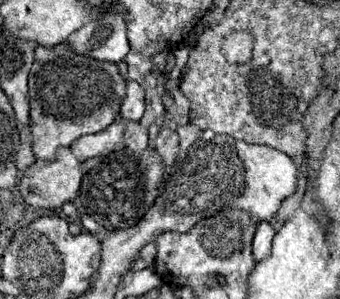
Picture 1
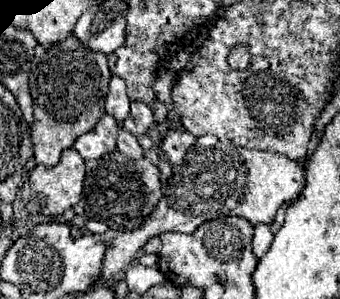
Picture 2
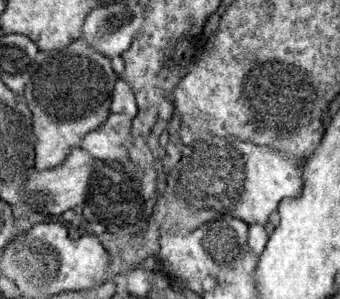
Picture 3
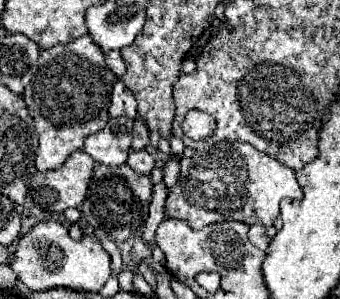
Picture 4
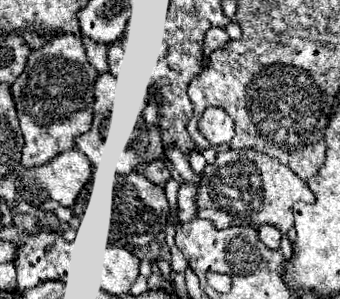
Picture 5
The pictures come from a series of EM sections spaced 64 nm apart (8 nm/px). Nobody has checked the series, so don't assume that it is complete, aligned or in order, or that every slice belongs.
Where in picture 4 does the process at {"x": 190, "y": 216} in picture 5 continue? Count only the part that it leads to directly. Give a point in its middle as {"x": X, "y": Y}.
{"x": 171, "y": 175}

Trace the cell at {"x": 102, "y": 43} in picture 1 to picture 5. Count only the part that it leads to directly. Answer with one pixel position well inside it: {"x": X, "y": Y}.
{"x": 105, "y": 17}

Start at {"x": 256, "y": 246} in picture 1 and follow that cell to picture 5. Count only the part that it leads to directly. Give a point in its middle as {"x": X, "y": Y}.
{"x": 270, "y": 237}

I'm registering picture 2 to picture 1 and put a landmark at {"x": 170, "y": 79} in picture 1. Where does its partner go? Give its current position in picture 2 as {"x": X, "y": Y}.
{"x": 161, "y": 81}

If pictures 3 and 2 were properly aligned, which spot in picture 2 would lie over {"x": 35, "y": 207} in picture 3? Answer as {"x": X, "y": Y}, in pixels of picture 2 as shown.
{"x": 37, "y": 208}

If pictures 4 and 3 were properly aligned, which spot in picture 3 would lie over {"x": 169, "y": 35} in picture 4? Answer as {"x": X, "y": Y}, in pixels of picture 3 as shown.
{"x": 170, "y": 36}

